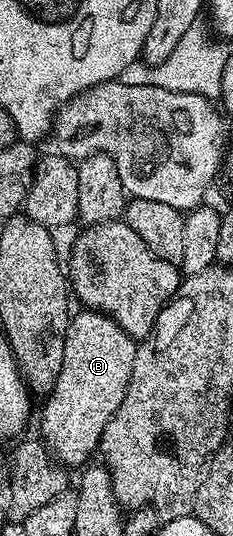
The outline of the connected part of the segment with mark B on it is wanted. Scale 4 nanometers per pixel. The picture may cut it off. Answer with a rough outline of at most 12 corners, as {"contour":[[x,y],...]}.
{"contour":[[71,314],[41,442],[91,462],[124,401],[138,343],[112,317]]}

